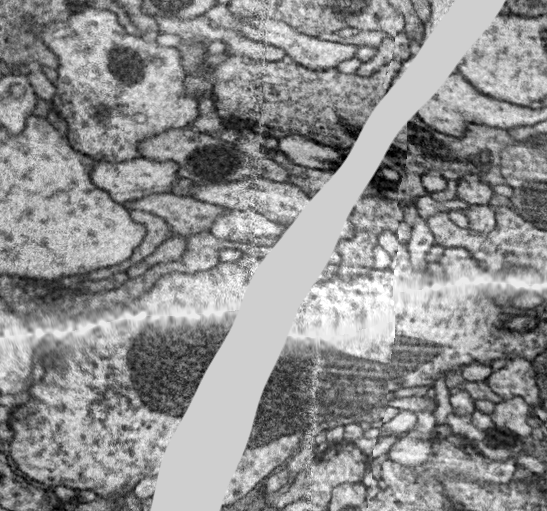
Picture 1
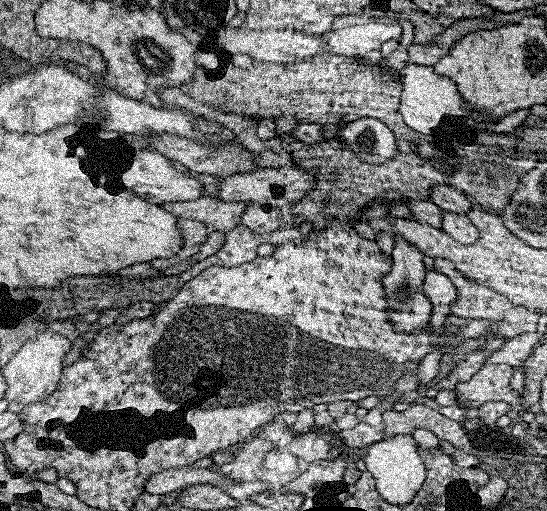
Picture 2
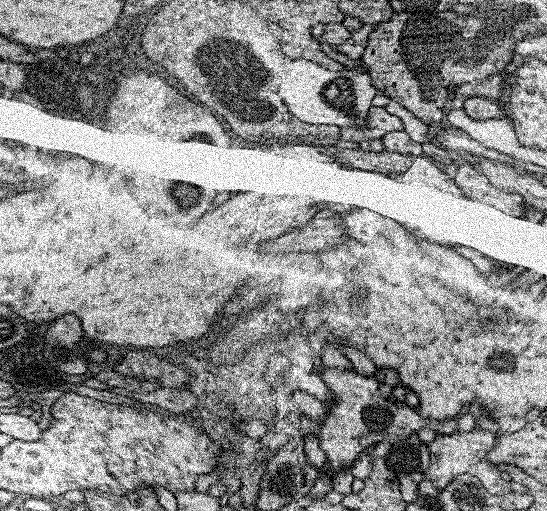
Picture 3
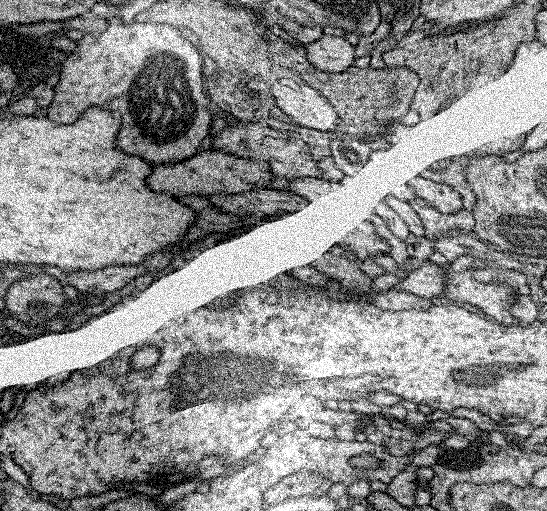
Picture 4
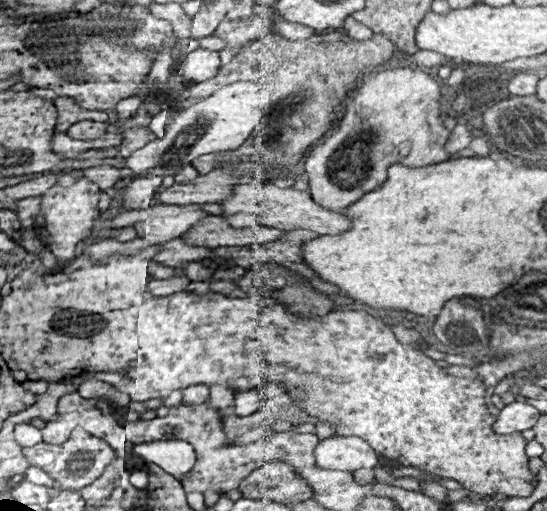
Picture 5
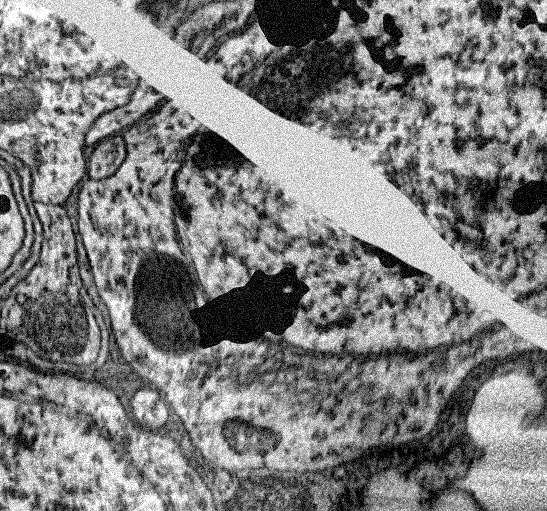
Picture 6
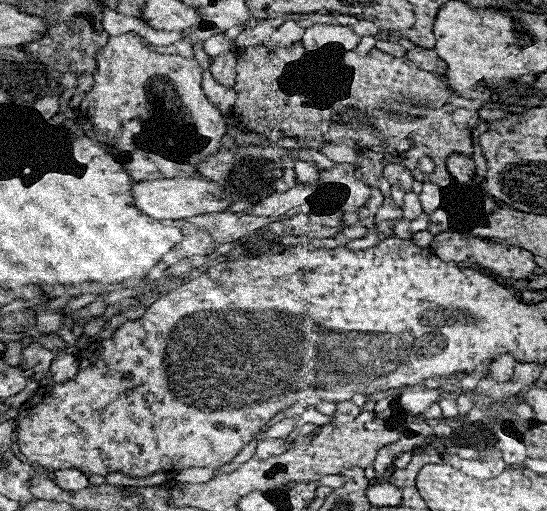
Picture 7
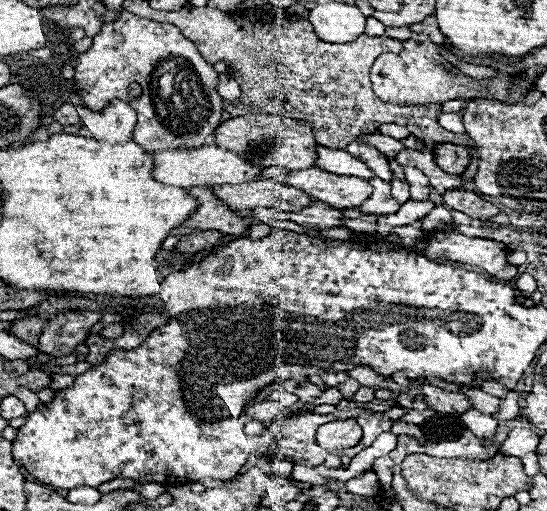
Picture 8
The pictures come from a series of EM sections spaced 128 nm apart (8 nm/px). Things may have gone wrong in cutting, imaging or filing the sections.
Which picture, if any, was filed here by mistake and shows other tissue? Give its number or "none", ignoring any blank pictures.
6

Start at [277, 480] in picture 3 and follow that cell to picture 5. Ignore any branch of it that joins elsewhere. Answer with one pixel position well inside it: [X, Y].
[275, 482]

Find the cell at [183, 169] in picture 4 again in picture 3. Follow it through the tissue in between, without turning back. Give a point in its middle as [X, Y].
[273, 207]

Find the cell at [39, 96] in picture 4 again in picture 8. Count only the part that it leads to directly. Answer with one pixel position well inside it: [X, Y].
[68, 115]

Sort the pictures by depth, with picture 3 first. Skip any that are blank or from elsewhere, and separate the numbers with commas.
3, 5, 4, 8, 7, 1, 2

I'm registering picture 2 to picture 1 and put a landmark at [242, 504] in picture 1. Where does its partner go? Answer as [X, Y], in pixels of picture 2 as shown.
[193, 472]

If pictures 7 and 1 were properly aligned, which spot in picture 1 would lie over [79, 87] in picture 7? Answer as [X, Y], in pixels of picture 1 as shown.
[44, 72]

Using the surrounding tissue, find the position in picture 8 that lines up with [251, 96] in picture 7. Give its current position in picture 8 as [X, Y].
[256, 72]

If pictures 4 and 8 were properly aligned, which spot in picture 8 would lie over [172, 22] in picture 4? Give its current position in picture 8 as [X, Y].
[186, 32]

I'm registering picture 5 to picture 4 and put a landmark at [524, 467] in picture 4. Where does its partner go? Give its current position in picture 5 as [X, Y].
[51, 423]

